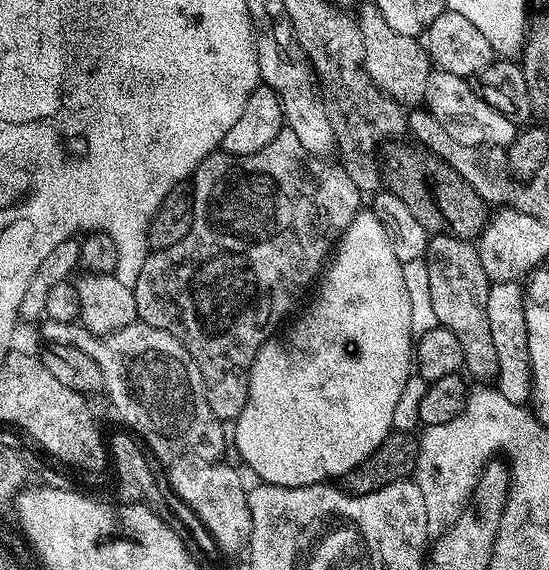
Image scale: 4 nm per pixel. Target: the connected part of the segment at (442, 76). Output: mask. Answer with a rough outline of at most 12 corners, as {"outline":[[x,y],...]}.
{"outline":[[435,68],[425,108],[464,145],[514,142],[516,127],[467,78]]}

